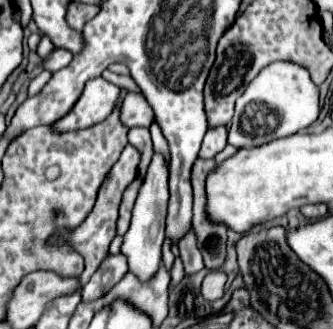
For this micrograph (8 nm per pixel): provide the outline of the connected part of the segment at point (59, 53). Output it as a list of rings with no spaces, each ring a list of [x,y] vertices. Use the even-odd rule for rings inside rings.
[[[56,49],[56,51],[52,51],[50,55],[48,55],[48,59],[44,59],[44,69],[46,71],[50,71],[50,73],[54,73],[54,71],[58,71],[58,69],[62,69],[64,65],[68,65],[72,61],[72,53],[68,51],[68,49]]]

